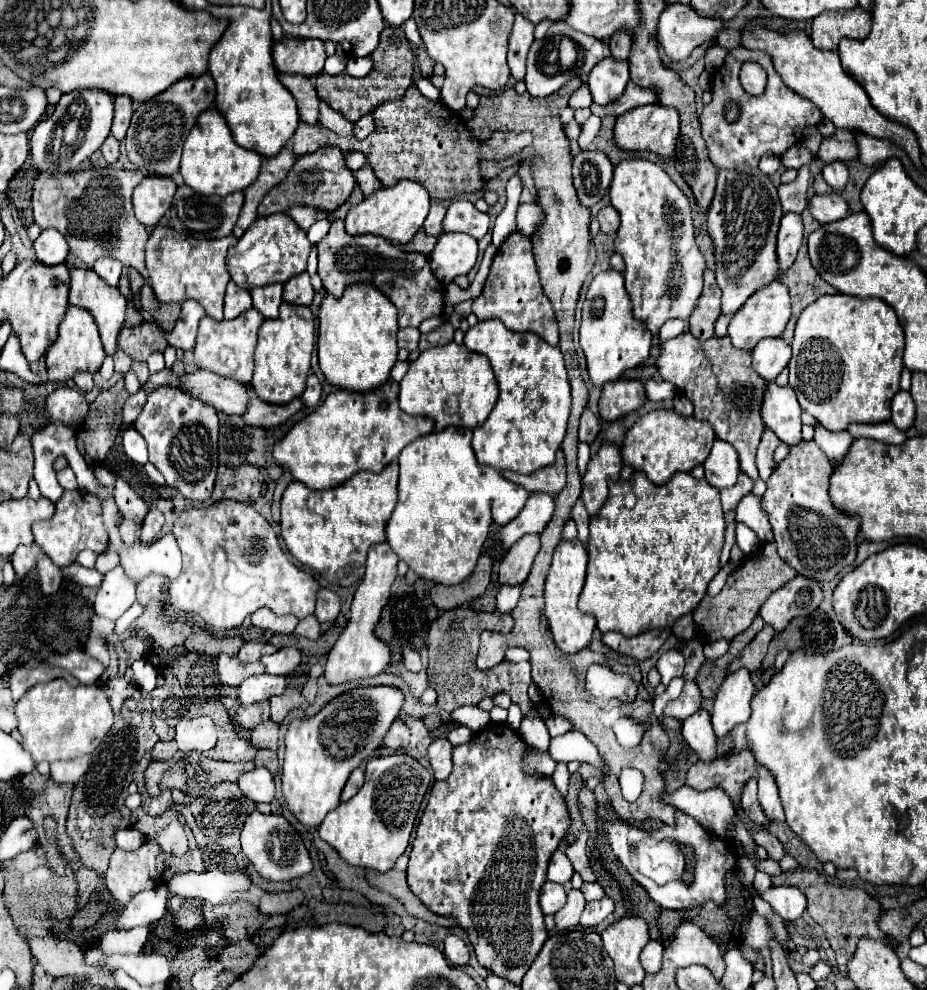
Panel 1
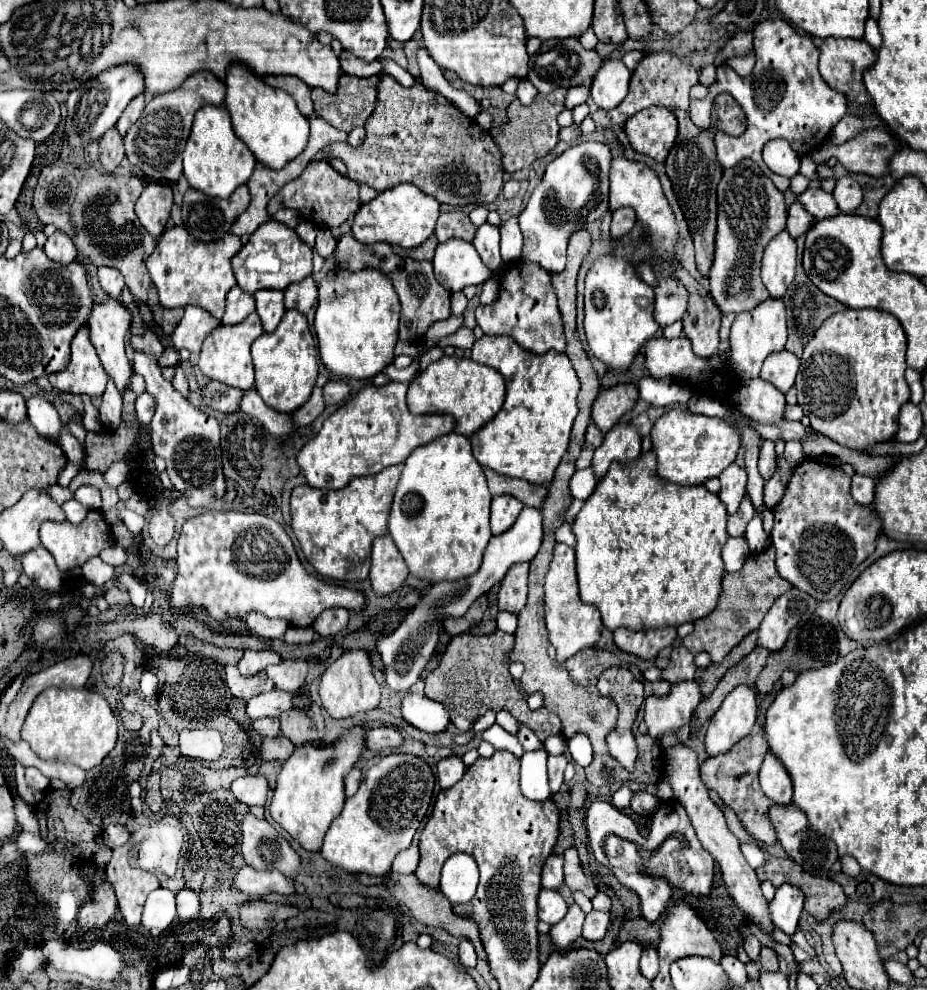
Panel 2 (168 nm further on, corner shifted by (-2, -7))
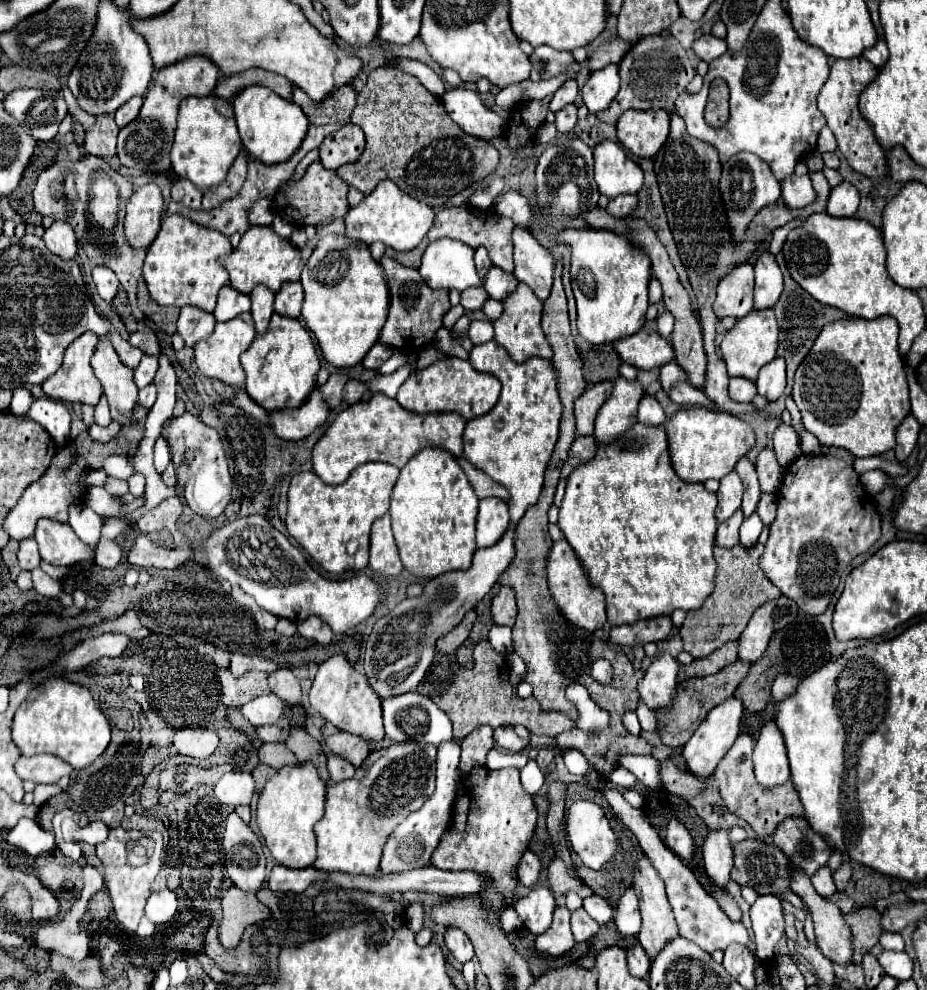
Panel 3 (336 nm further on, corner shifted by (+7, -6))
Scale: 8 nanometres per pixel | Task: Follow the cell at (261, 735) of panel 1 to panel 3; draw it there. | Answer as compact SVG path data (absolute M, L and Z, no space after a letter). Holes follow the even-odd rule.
M272 742L272 744L262 744L262 748L258 750L258 756L260 756L260 762L274 768L274 770L280 770L282 766L294 766L298 764L298 760L294 758L294 754L286 748L284 742Z

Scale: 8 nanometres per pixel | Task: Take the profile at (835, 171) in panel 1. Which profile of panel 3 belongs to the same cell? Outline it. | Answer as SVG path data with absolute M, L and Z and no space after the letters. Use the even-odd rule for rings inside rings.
M842 182L836 188L832 188L826 212L830 216L854 216L858 210L858 202L858 190L850 182Z

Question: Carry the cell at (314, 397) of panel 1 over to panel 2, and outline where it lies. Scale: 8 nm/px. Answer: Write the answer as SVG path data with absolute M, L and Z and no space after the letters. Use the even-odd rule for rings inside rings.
M329 381L323 387L323 399L325 399L327 407L341 403L347 395L349 395L349 385L345 381Z

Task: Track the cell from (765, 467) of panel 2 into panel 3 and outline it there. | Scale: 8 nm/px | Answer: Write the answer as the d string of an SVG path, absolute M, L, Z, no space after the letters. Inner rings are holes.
M762 450L756 460L756 472L760 480L760 490L768 494L776 494L784 480L784 468L780 466L774 450Z

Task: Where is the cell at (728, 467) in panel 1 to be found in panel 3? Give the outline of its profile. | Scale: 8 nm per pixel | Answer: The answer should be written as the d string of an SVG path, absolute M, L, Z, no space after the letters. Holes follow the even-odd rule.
M730 472L726 478L720 480L718 508L716 508L716 520L718 522L728 520L740 508L742 494L744 494L744 486L742 486L742 480L738 478L736 472Z

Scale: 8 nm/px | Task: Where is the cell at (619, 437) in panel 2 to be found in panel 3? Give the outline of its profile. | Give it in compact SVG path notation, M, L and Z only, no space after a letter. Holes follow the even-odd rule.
M622 376L616 378L614 390L610 398L602 404L596 416L596 432L594 438L598 442L610 442L616 436L624 434L628 426L636 424L636 408L644 394L640 380L626 380Z

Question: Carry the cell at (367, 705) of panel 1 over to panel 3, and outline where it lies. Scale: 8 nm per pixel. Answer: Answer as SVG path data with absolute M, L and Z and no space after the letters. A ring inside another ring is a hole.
M314 764L284 766L264 786L258 806L256 824L274 856L274 860L286 868L310 868L316 860L316 836L314 824L322 818L326 804L326 784L320 780Z

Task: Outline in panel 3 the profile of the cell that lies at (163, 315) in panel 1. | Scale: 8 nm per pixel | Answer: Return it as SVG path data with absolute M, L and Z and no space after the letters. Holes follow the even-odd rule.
M140 278L138 280L138 308L140 312L152 320L160 330L164 330L166 334L174 334L176 332L176 320L178 320L178 314L180 314L180 308L166 308L166 306L160 306L156 304L150 294L148 294L148 288L146 288L146 282Z

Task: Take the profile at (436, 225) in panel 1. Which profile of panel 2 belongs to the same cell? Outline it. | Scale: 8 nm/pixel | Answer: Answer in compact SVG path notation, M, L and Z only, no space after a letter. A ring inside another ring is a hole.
M449 211L449 213L441 213L437 219L437 227L435 227L435 235L439 239L439 243L445 243L451 237L459 237L465 241L471 241L475 235L475 225L469 221L467 213L461 211Z

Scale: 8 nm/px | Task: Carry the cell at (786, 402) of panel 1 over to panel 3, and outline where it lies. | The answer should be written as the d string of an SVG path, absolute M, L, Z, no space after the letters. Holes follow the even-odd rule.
M730 378L728 396L736 402L750 402L756 396L756 384L746 378Z

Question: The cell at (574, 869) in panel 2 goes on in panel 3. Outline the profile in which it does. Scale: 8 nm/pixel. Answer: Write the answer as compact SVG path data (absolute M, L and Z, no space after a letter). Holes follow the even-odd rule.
M558 856L548 866L548 880L550 880L550 888L556 896L566 896L570 890L578 892L584 886L584 882L580 878L570 876L566 872L566 866Z

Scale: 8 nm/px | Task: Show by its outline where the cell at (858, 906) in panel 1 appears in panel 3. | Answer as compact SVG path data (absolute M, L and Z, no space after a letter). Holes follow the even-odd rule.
M746 838L738 844L732 844L734 850L734 868L730 878L740 886L750 886L758 894L774 894L780 900L792 902L796 908L802 908L802 900L788 888L788 860L776 844L766 844L756 838Z

